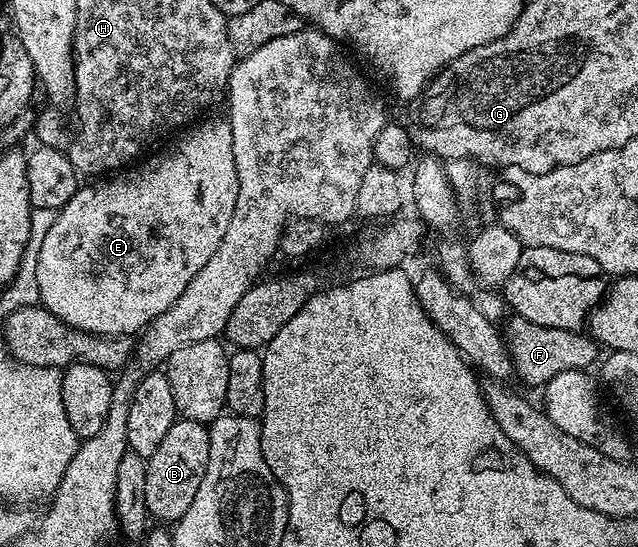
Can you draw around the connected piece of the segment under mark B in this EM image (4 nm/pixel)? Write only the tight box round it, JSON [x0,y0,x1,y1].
[146,417,210,524]

